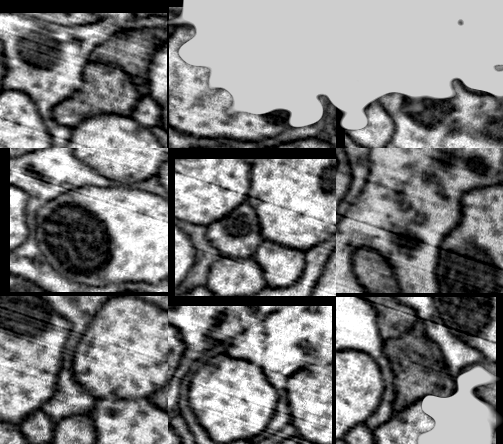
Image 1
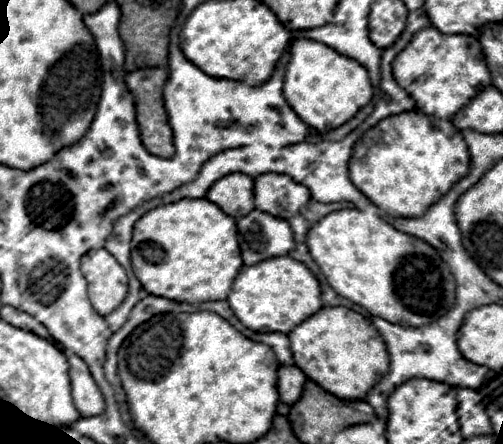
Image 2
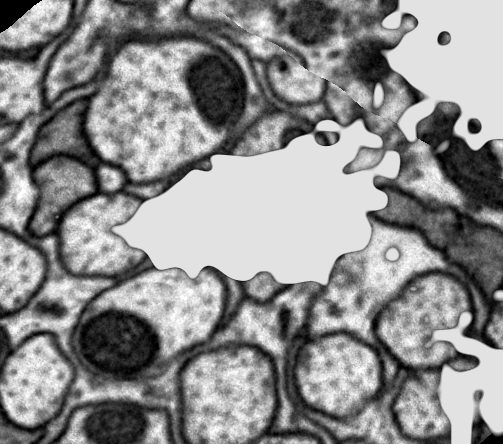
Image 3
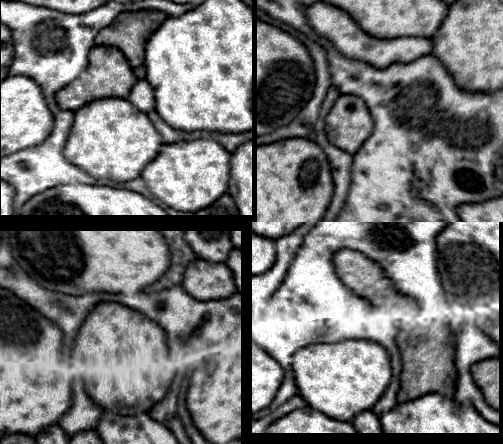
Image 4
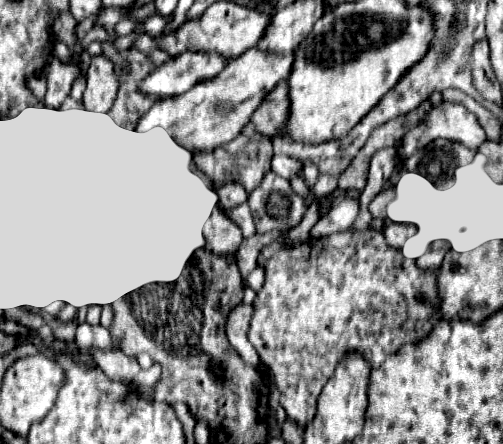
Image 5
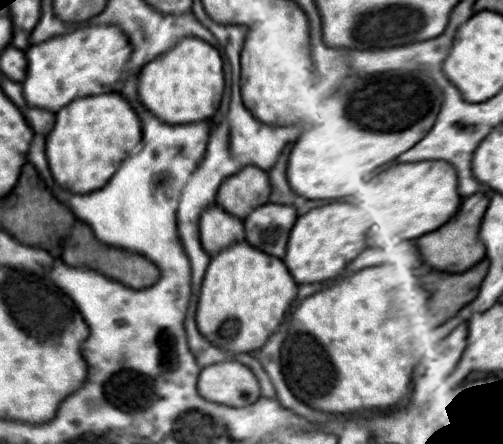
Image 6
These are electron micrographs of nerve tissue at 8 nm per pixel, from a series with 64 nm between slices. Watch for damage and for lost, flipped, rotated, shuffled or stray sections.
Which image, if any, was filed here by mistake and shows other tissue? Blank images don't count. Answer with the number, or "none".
5

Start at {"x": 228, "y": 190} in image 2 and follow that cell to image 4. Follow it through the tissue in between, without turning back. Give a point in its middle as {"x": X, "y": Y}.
{"x": 256, "y": 255}

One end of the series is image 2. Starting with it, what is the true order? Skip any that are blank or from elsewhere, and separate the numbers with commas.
2, 6, 3, 1, 4

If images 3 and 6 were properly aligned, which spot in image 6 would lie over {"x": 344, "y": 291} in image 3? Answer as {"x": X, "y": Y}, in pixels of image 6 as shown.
{"x": 168, "y": 167}

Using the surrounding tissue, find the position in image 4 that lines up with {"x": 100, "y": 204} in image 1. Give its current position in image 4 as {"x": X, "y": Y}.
{"x": 87, "y": 199}

